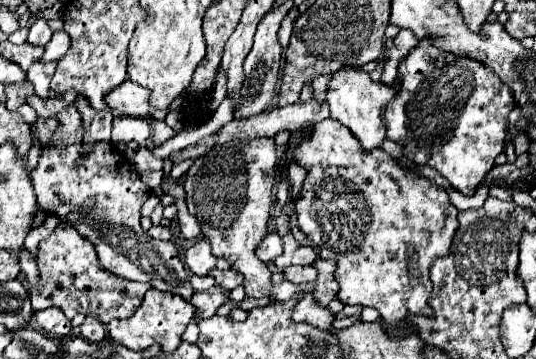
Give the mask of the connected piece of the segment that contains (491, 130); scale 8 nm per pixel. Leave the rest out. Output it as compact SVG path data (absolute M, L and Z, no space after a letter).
M421 39L399 67L395 97L389 101L385 111L385 127L387 137L403 147L403 155L409 161L433 167L449 181L451 189L463 195L473 195L479 183L483 183L487 173L495 167L495 159L505 147L507 115L513 107L515 103L509 87L505 87L505 83L501 83L493 71L487 71L485 65L467 57L455 57L437 49L433 43L429 43L429 39Z

